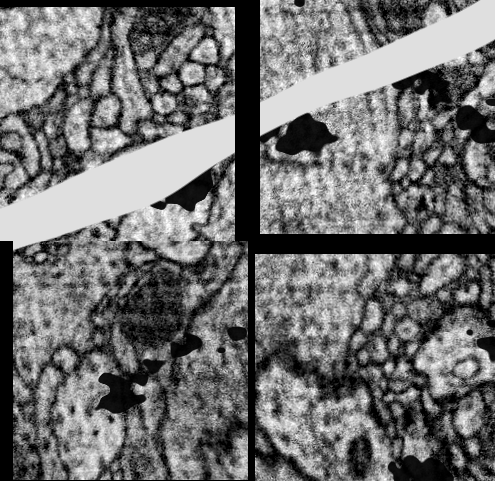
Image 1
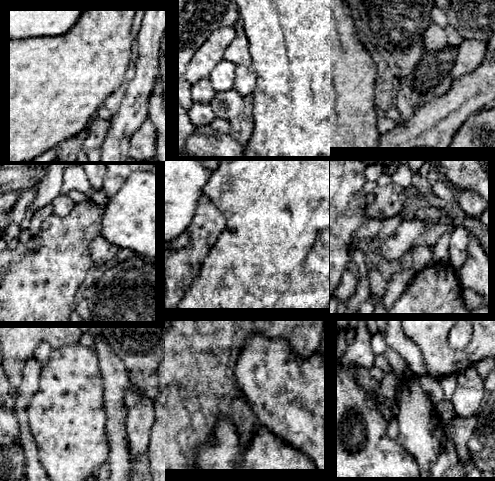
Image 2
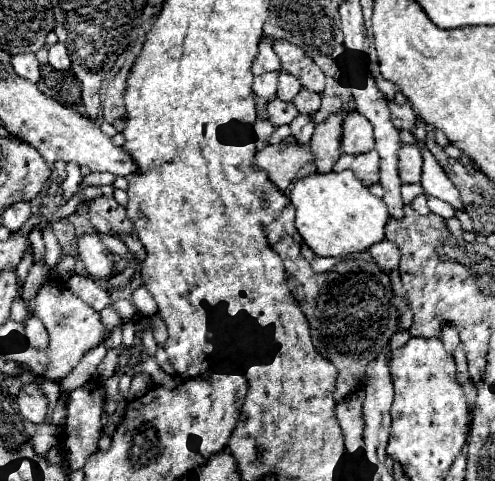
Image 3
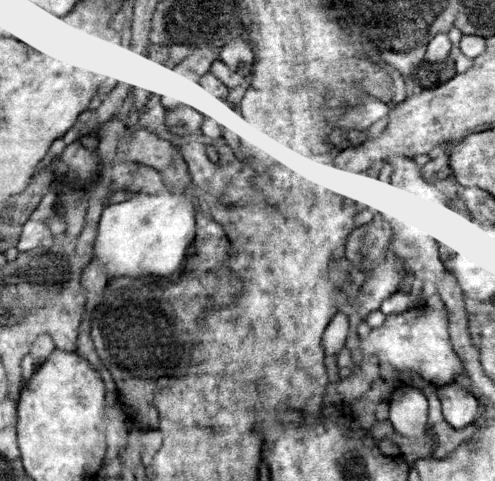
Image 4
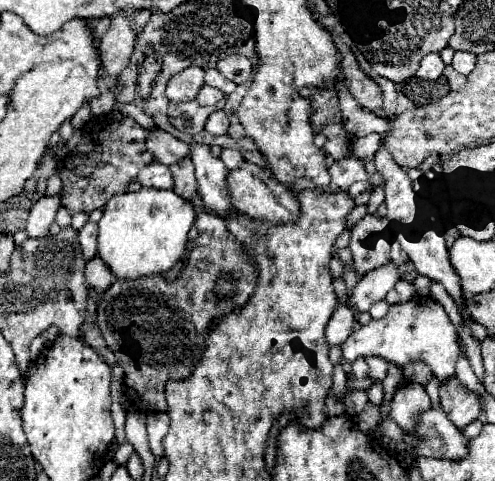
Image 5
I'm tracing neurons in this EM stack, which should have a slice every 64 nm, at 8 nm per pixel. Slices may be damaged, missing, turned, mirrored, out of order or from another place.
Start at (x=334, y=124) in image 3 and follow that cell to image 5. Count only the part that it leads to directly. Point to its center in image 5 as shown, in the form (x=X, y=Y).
(x=184, y=171)

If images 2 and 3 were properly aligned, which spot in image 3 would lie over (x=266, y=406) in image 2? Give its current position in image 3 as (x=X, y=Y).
(x=222, y=418)

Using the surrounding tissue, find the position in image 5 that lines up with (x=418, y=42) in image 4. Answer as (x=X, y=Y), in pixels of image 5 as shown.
(x=411, y=58)

